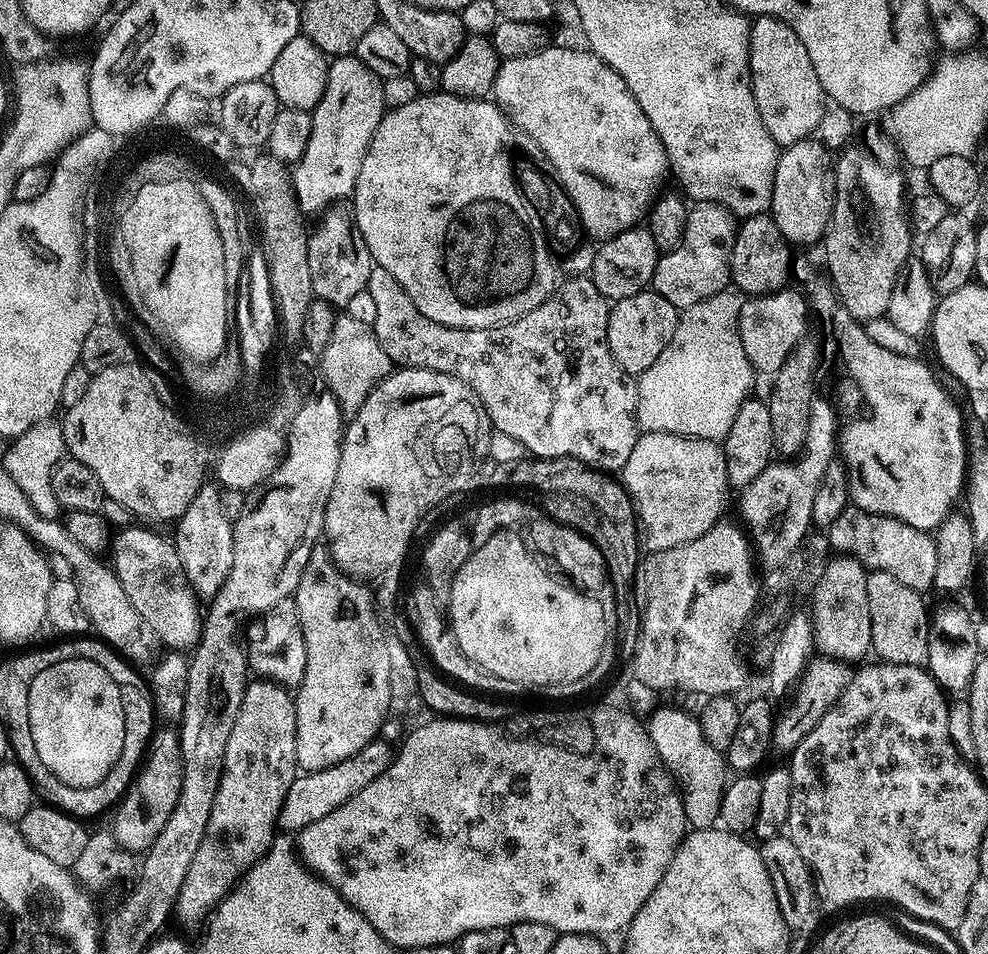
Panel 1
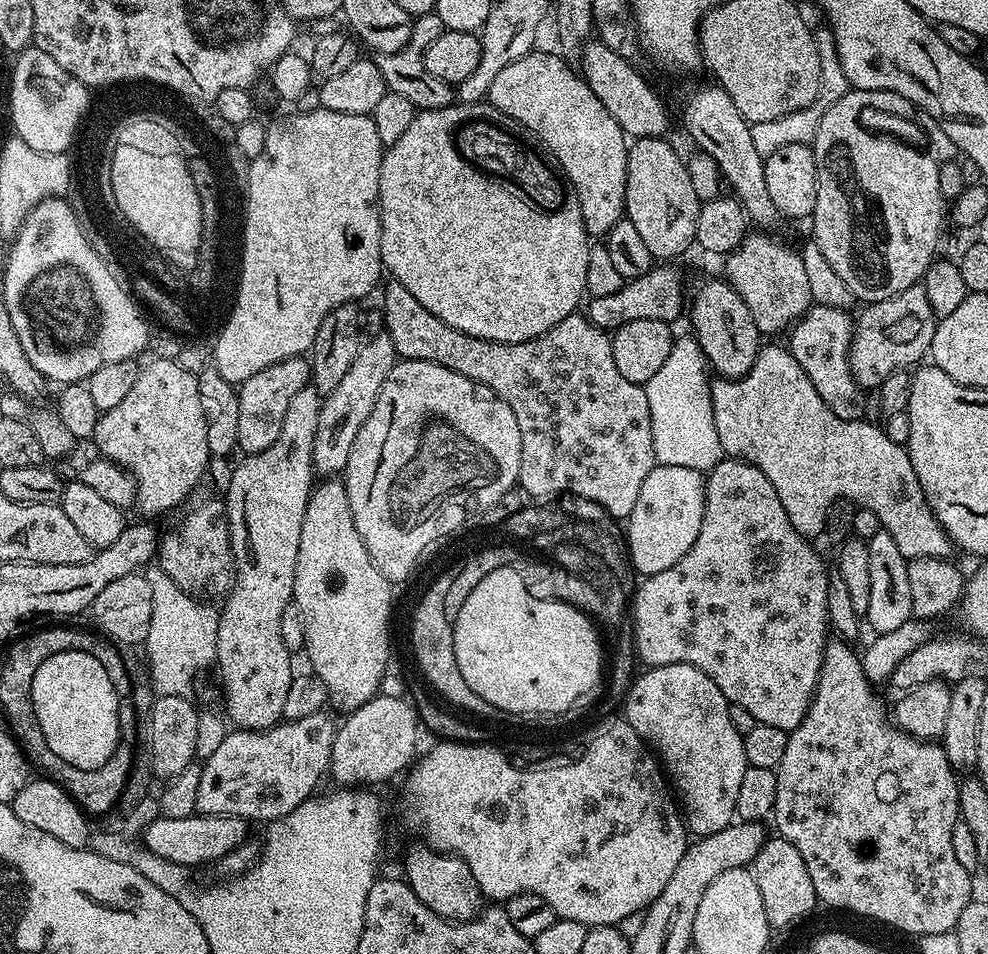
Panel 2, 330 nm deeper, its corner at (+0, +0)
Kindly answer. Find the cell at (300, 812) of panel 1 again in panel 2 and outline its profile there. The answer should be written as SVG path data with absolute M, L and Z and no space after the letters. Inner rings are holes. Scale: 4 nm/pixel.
M193 814L184 818L168 818L157 815L142 829L143 847L158 854L158 858L166 858L170 862L180 864L185 870L193 870L199 864L215 865L226 854L230 854L239 844L249 839L249 821L237 816L202 816Z

